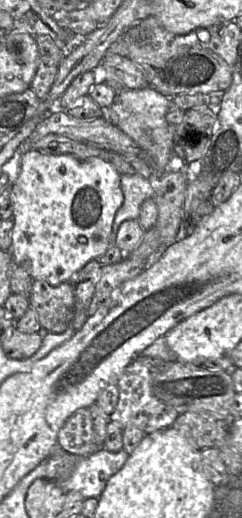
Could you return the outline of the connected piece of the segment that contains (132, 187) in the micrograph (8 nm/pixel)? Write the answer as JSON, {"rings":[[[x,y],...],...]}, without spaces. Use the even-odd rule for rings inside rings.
{"rings":[[[138,173],[121,175],[121,189],[124,201],[113,221],[110,246],[115,244],[117,232],[122,222],[126,220],[138,220],[142,203],[146,199],[155,196],[155,189],[150,179]]]}

